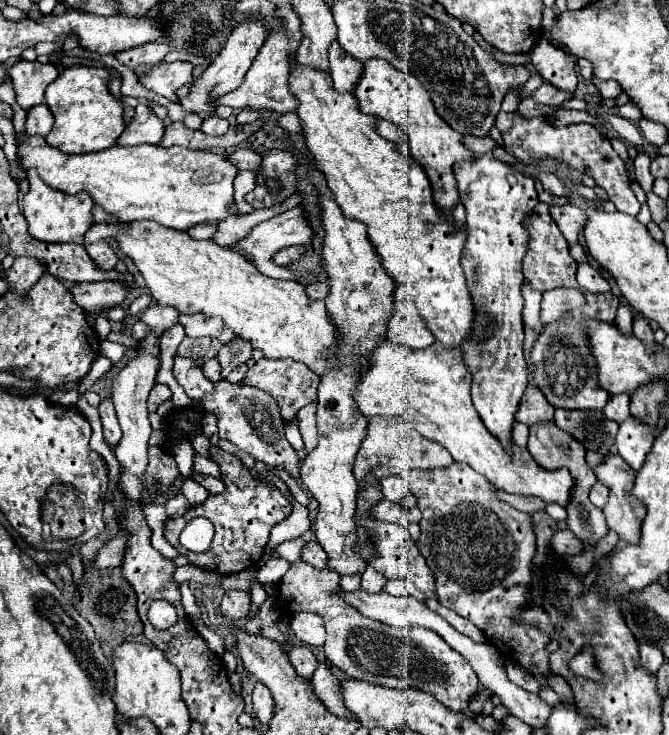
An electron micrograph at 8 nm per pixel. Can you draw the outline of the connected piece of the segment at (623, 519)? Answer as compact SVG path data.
M609 453L603 463L595 469L597 479L611 489L609 501L603 507L609 529L617 531L627 543L637 543L641 519L645 517L645 507L633 499L631 489L635 483L635 471L621 459L621 455Z

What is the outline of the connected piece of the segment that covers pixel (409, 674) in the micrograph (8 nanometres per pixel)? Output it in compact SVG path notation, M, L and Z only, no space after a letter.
M303 561L293 563L279 581L279 599L283 607L291 613L311 611L323 617L329 635L329 643L325 643L323 649L329 663L339 667L349 679L395 689L403 685L421 689L441 699L443 705L453 707L453 711L461 711L468 717L475 715L467 707L467 701L479 689L479 681L465 657L451 649L435 631L423 627L395 629L357 613L355 607L343 601L339 589L339 575L335 571L315 569Z

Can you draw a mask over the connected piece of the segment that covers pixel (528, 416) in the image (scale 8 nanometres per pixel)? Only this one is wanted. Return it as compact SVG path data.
M531 389L531 403L525 399L519 403L519 411L515 413L515 421L521 421L525 425L551 421L554 418L555 407L547 403L545 395L537 389Z

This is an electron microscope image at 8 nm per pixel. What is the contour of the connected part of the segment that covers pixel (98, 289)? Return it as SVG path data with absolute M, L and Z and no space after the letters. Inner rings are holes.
M77 283L71 289L71 295L79 307L83 307L87 313L101 313L105 309L111 309L127 297L127 287L121 287L121 283Z

